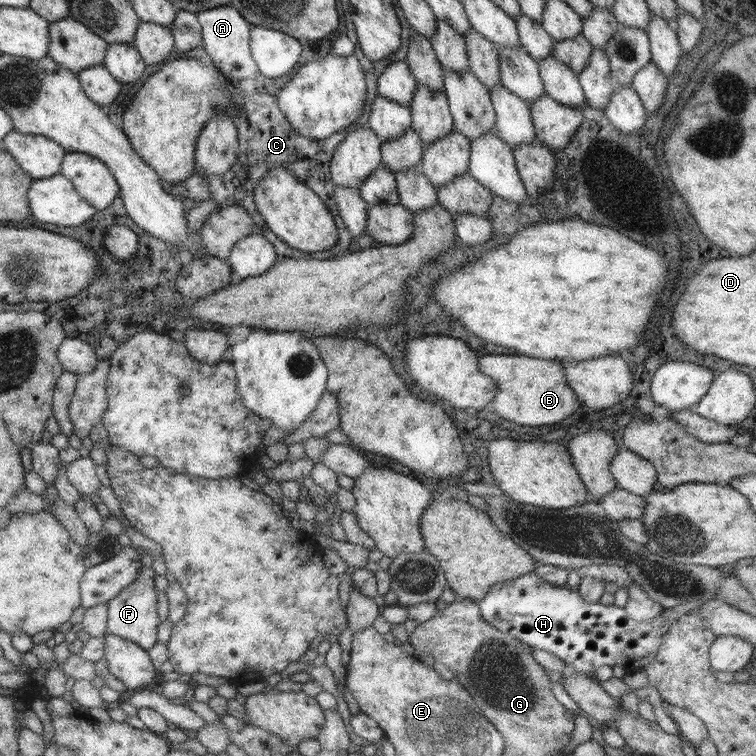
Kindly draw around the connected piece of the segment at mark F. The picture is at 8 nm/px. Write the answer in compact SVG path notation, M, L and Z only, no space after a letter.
M142 552L142 568L132 582L130 587L124 588L114 599L107 602L108 622L107 632L122 637L127 641L132 641L149 651L156 642L158 643L158 625L160 615L158 615L158 598L155 588L154 578L156 573L152 569L152 556L148 552Z

